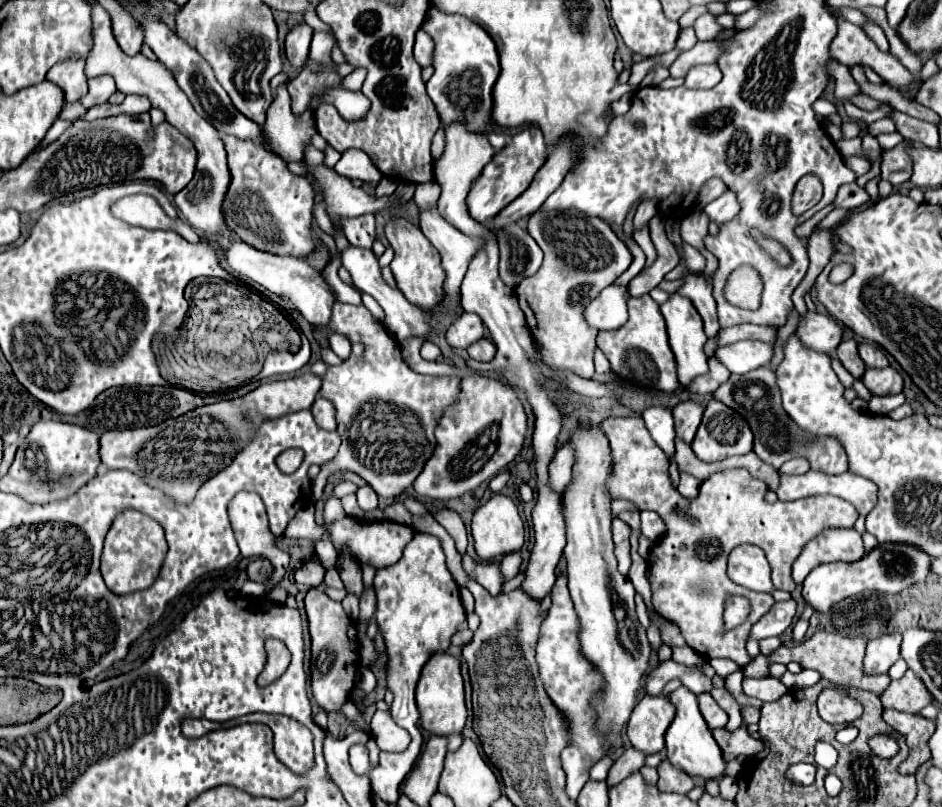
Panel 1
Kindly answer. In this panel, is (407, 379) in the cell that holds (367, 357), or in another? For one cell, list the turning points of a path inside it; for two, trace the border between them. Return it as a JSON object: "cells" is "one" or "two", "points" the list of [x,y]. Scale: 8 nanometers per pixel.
{"cells":"one","points":[[387,371]]}

